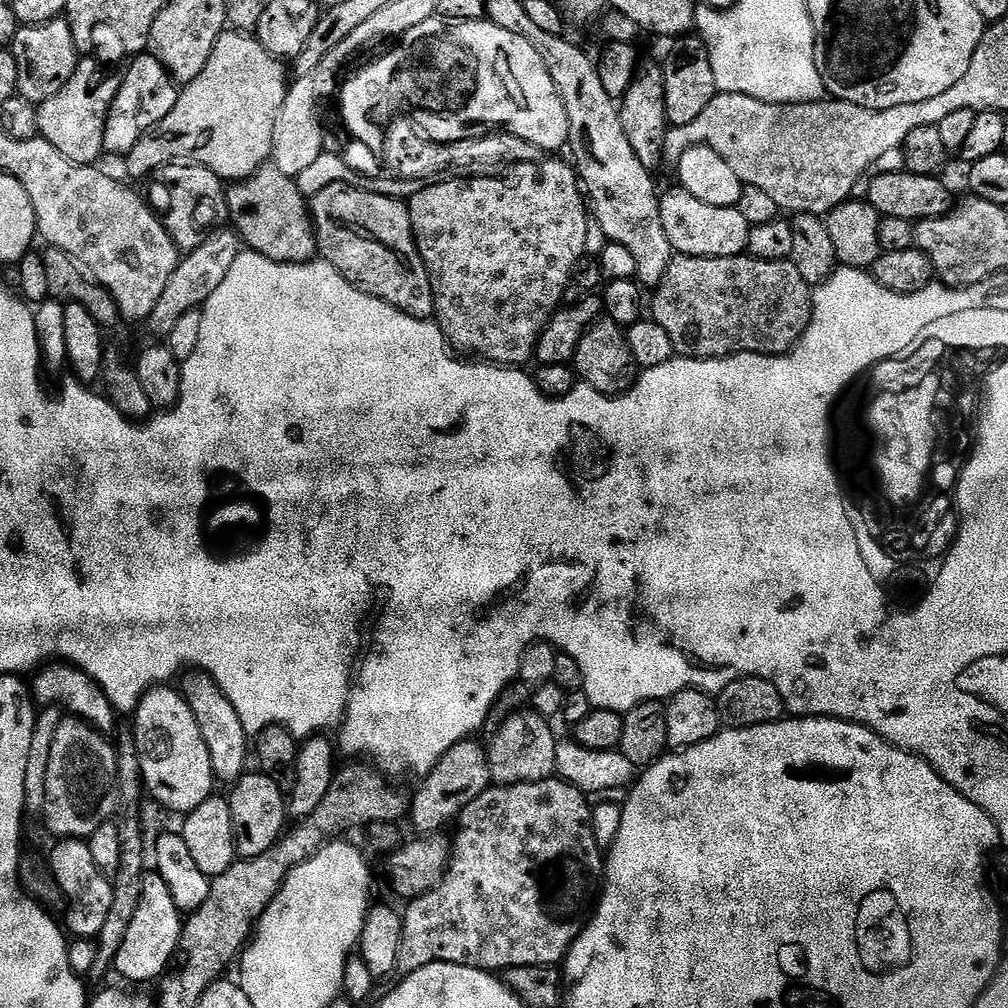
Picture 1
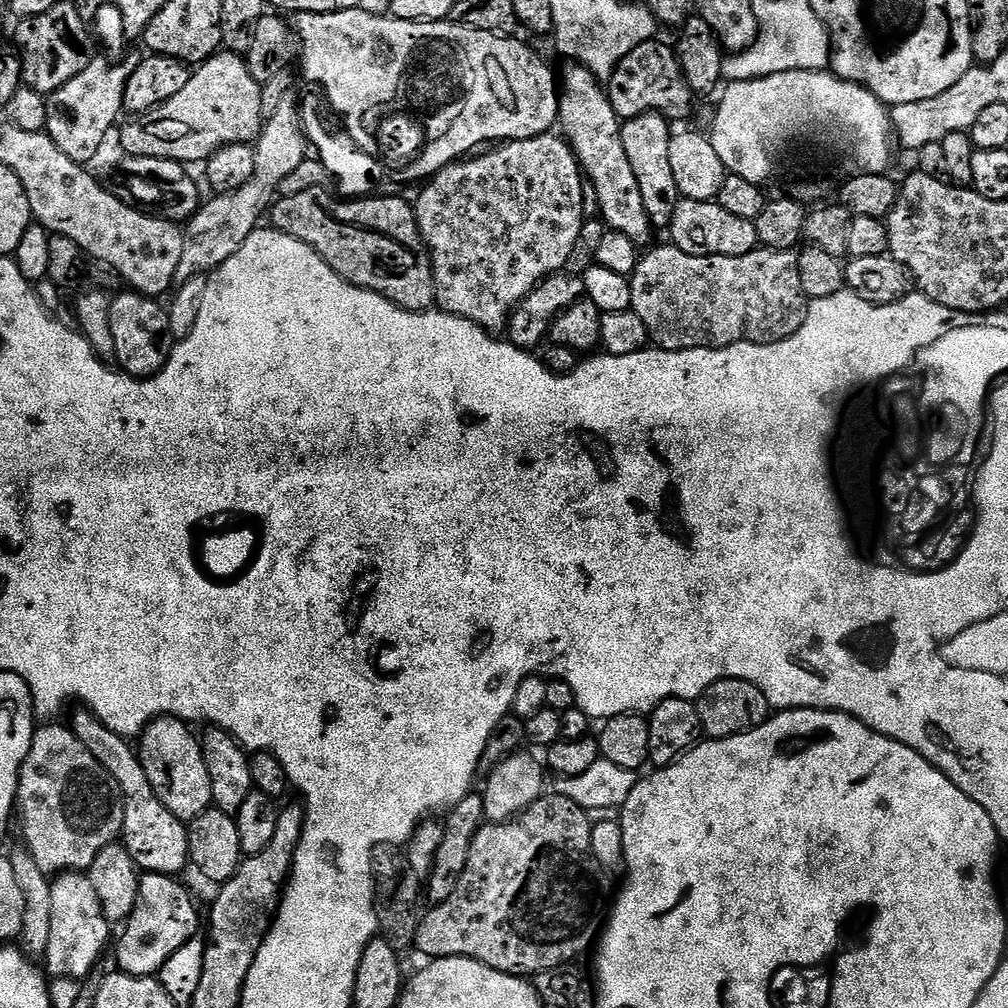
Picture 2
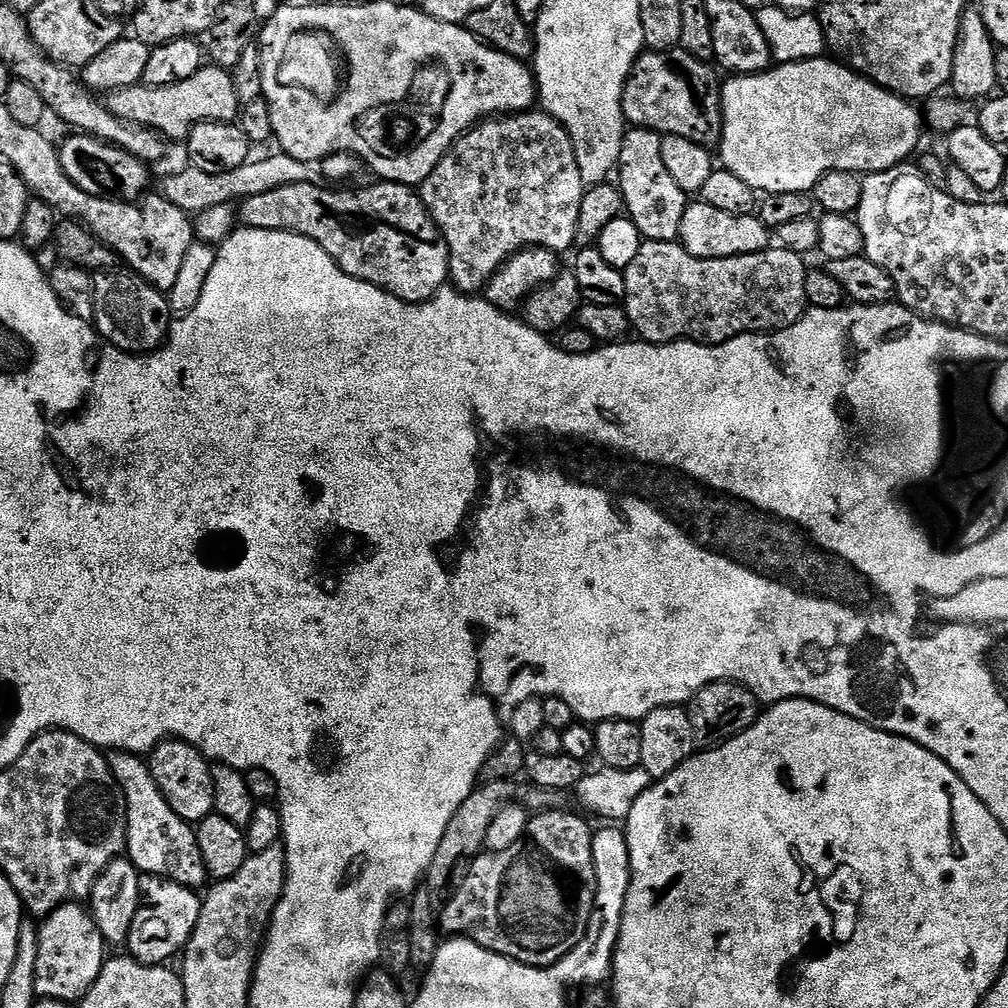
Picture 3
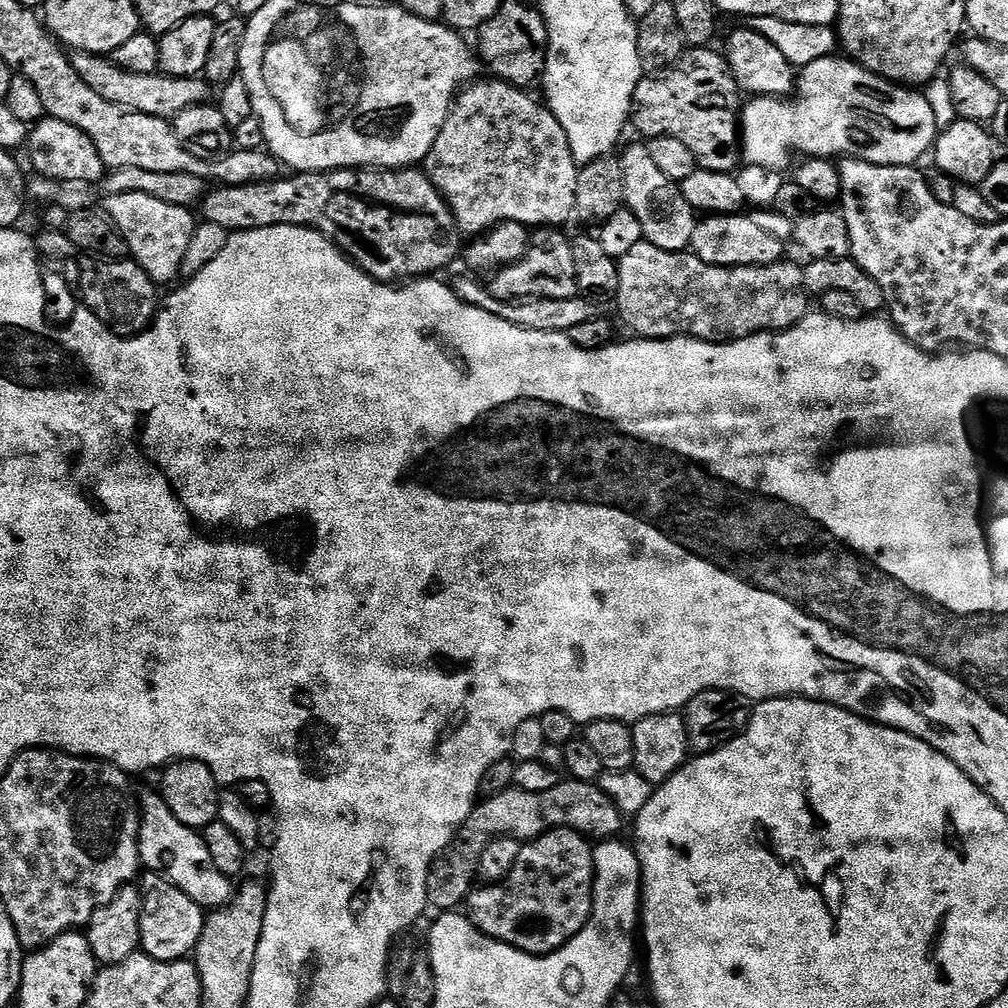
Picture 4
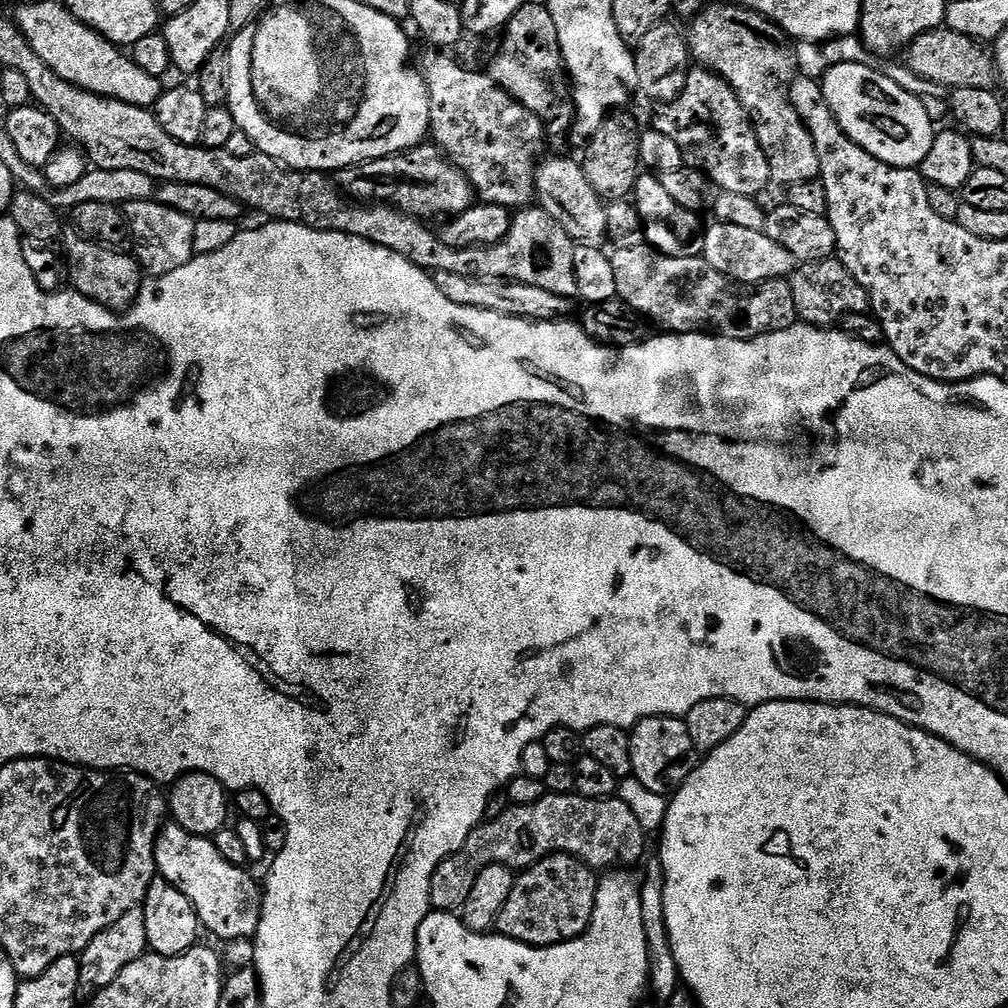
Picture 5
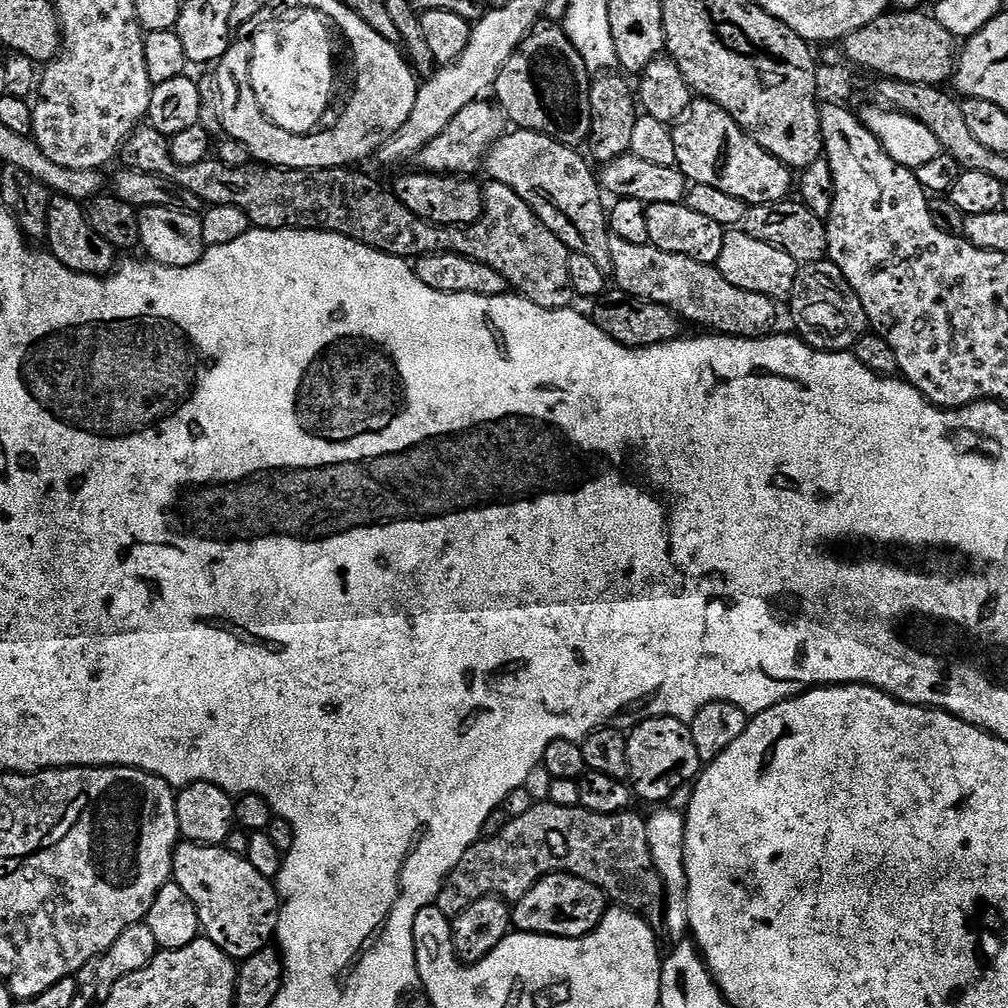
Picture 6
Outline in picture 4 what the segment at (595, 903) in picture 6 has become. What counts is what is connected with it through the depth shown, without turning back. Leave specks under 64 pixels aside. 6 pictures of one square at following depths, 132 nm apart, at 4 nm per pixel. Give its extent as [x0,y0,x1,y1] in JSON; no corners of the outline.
[466,828,596,956]

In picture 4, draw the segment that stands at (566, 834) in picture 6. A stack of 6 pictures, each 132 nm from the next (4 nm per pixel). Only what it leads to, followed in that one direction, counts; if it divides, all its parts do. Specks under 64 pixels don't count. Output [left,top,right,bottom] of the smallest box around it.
[426,778,625,914]

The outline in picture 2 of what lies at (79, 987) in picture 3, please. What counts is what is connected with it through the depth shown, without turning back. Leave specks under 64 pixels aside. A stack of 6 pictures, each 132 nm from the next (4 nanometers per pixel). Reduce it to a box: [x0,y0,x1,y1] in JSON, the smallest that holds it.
[42,872,110,981]

